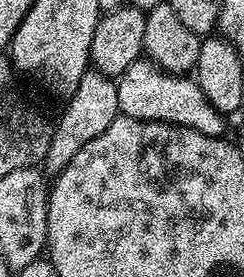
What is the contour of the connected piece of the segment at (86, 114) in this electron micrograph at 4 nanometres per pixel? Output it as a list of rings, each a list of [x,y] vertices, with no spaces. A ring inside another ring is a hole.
[[[91,68],[84,73],[82,80],[78,80],[78,88],[67,102],[68,107],[60,114],[60,123],[55,123],[50,148],[42,163],[43,169],[52,176],[64,170],[70,160],[74,160],[74,156],[78,156],[78,152],[82,152],[82,148],[86,148],[86,144],[94,140],[94,136],[102,136],[102,132],[110,128],[112,121],[121,117],[116,82]]]

